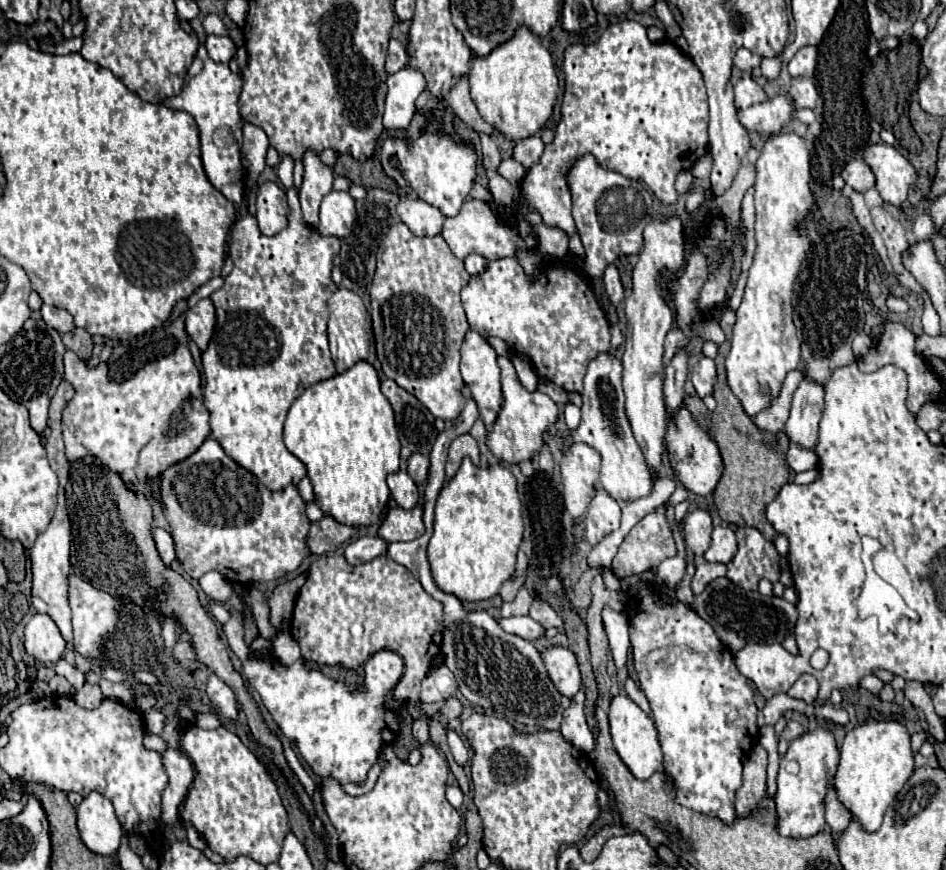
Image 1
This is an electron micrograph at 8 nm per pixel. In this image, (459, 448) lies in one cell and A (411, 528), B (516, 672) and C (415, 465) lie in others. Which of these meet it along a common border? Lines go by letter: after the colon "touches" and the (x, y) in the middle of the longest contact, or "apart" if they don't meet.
A: apart
B: touches (447, 453)
C: apart

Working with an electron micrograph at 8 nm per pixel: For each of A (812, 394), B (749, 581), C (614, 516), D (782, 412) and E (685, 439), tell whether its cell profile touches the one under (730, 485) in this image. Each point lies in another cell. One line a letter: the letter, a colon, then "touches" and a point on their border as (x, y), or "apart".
A: touches (787, 435)
B: touches (758, 531)
C: apart
D: touches (761, 429)
E: touches (721, 458)

